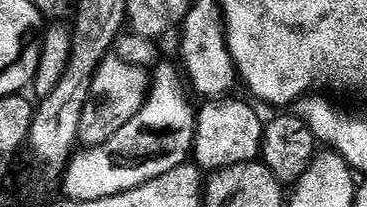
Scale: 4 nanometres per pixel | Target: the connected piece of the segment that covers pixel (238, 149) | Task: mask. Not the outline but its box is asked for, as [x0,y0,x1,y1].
[193,96,264,172]

